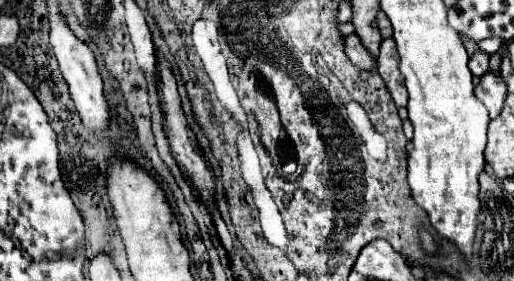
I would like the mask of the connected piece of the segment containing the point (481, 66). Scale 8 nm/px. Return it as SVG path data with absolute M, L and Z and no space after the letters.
M476 51L476 53L470 57L470 63L468 63L472 75L482 77L482 73L486 73L488 61L490 61L490 55L488 55L488 53L484 53L484 51Z

